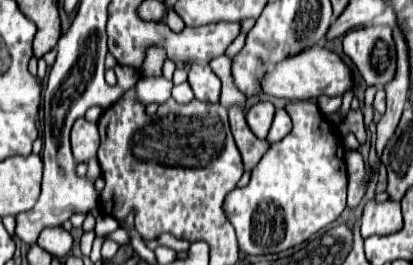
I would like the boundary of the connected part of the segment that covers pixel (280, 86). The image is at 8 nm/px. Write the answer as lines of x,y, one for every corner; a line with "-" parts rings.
310,46
302,50
302,54
294,54
286,58
282,64
272,66
264,74
260,88
262,88
262,94
284,98
284,100
310,100
322,94
340,96
346,90
354,88
354,78
352,78
350,68
332,50
324,46

